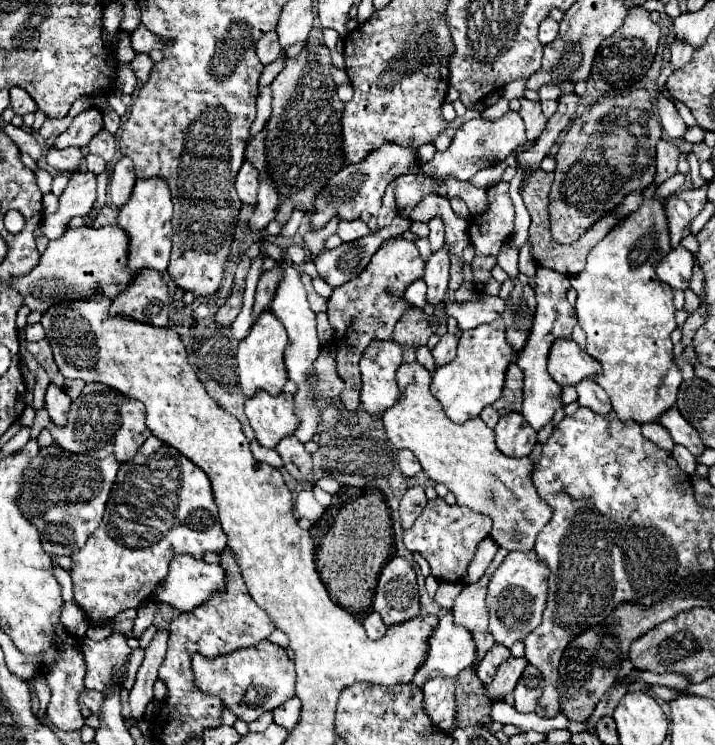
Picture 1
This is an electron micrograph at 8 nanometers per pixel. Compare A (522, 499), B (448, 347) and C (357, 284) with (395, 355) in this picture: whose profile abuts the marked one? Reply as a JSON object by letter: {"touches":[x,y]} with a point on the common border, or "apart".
{"A":{"touches":[398,387]},"B":"apart","C":{"touches":[359,361]}}

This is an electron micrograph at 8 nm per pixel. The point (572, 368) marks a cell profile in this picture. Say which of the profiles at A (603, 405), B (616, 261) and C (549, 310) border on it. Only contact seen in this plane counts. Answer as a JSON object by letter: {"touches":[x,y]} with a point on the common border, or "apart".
{"A":{"touches":[584,379]},"B":{"touches":[595,360]},"C":{"touches":[546,361]}}

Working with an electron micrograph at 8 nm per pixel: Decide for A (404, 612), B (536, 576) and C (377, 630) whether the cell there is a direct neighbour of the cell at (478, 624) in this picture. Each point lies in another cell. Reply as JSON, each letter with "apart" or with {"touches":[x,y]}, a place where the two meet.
{"A":"apart","B":{"touches":[488,612]},"C":"apart"}

